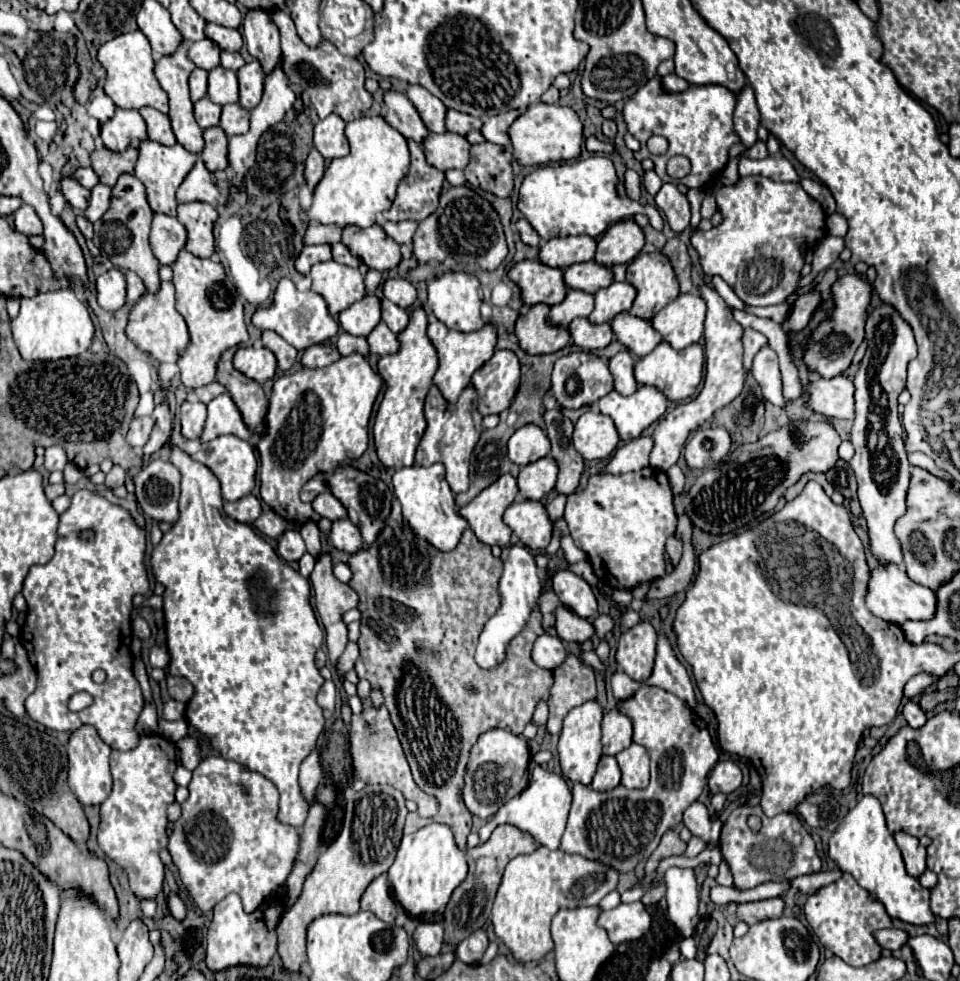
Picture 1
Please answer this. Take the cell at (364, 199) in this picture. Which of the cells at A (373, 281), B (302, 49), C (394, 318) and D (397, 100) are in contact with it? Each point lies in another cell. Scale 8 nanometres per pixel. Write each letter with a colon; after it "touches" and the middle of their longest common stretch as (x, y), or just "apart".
A: apart
B: touches (356, 118)
C: apart
D: touches (393, 127)

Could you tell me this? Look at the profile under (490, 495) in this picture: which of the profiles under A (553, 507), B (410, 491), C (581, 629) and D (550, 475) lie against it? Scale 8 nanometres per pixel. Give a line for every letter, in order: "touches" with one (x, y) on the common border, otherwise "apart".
A: apart
B: touches (463, 517)
C: apart
D: touches (518, 487)

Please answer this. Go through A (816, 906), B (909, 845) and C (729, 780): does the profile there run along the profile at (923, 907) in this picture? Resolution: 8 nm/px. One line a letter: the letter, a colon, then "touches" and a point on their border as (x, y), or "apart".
A: touches (869, 893)
B: touches (903, 859)
C: apart

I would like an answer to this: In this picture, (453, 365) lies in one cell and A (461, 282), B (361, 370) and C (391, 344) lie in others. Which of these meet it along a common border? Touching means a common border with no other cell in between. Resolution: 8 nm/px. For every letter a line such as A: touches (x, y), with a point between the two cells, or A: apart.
A: touches (457, 330)
B: apart
C: apart

